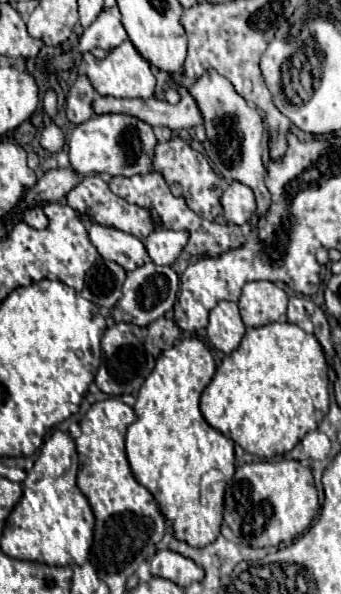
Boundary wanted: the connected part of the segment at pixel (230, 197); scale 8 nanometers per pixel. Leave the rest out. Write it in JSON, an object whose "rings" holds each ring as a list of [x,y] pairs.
{"rings":[[[233,182],[221,196],[221,206],[223,206],[223,216],[231,224],[245,224],[251,214],[255,212],[255,196],[251,188],[245,184]]]}

